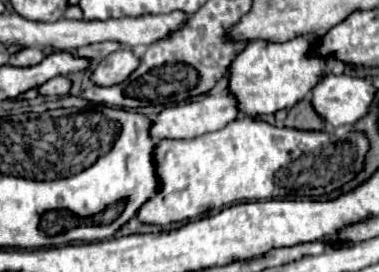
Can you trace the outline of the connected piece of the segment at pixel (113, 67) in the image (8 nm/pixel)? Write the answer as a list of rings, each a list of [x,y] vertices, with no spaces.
[[[121,48],[99,62],[99,66],[93,70],[91,82],[97,86],[121,84],[137,66],[139,58],[131,52],[131,48]]]

